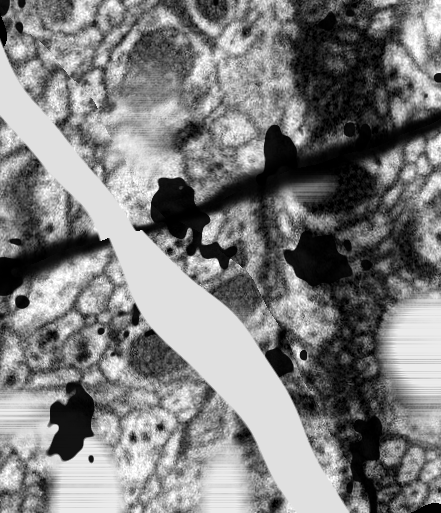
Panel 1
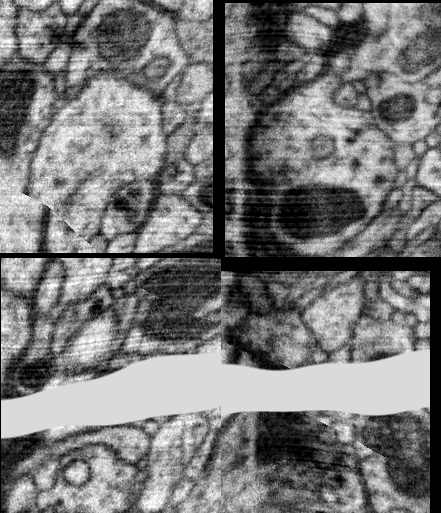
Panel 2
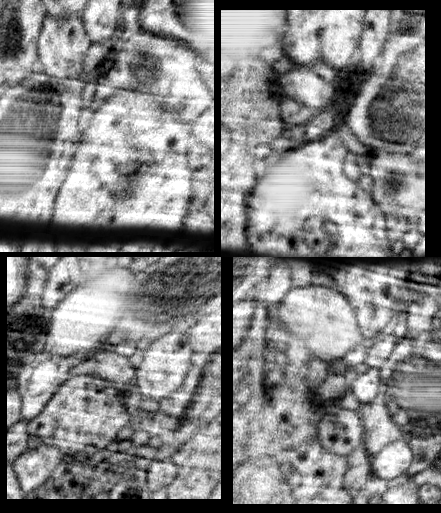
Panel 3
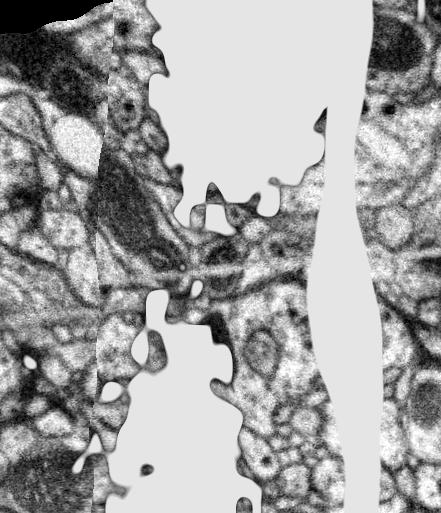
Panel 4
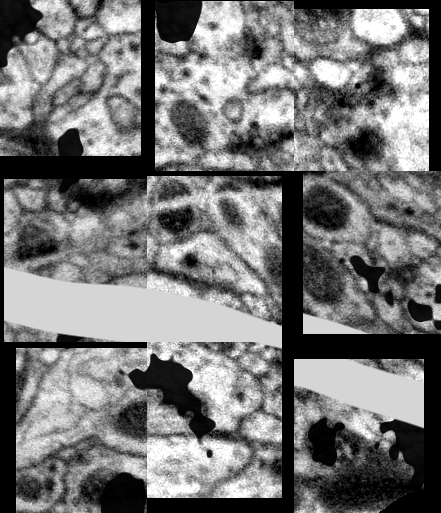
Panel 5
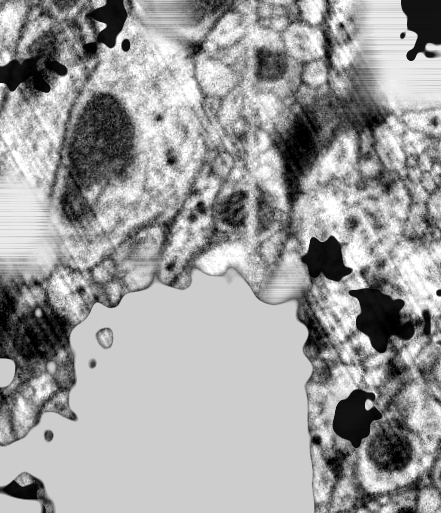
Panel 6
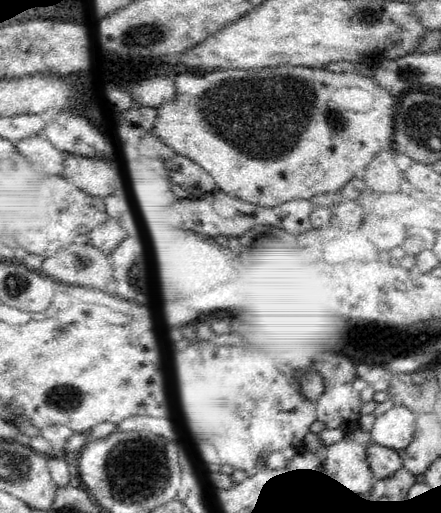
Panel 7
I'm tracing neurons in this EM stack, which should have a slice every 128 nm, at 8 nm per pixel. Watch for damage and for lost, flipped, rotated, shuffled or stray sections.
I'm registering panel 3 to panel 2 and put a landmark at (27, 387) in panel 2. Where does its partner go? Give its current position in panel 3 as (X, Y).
(20, 354)

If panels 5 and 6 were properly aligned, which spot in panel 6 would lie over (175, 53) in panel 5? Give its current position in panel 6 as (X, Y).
(406, 242)

